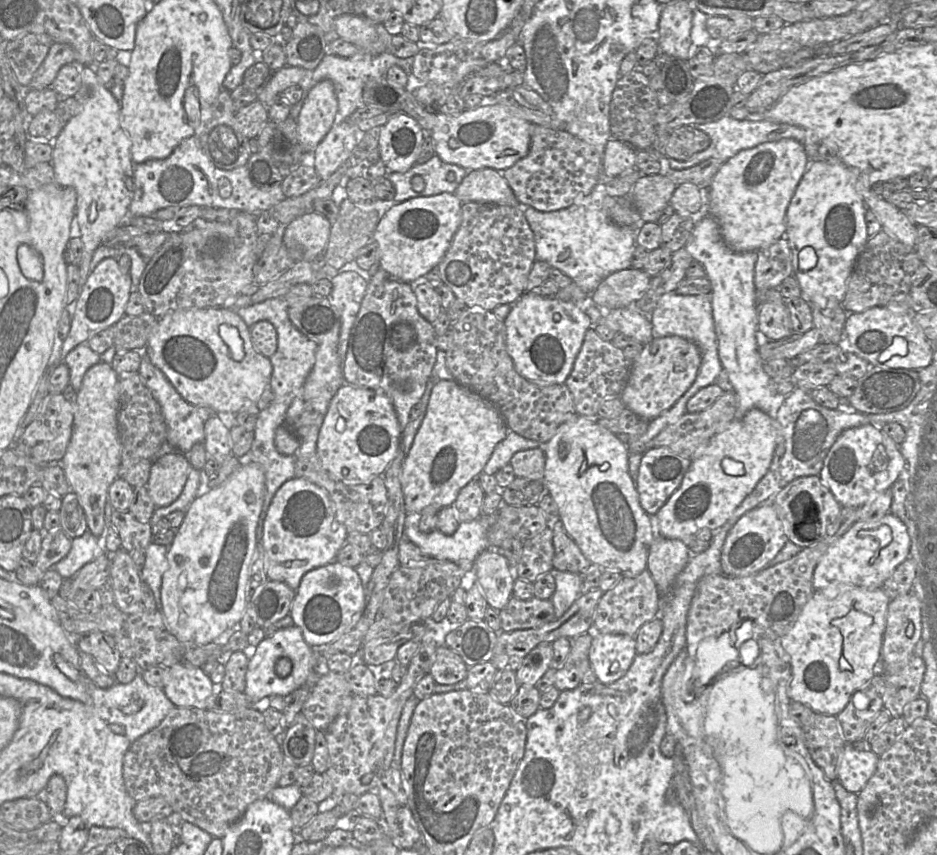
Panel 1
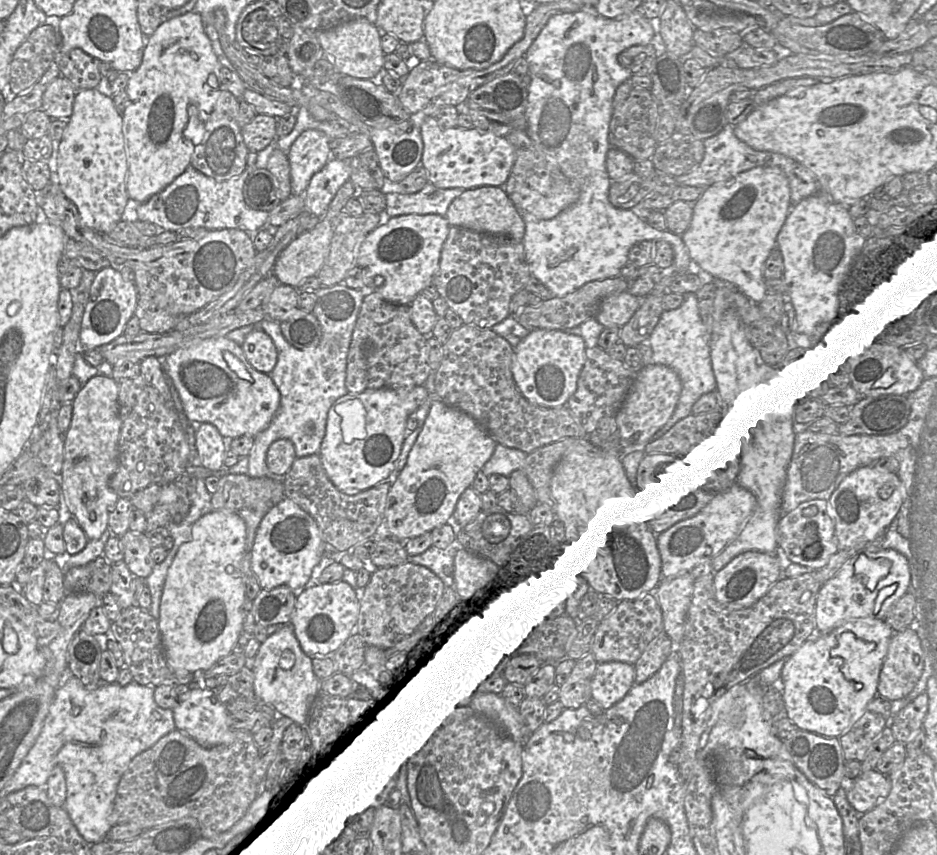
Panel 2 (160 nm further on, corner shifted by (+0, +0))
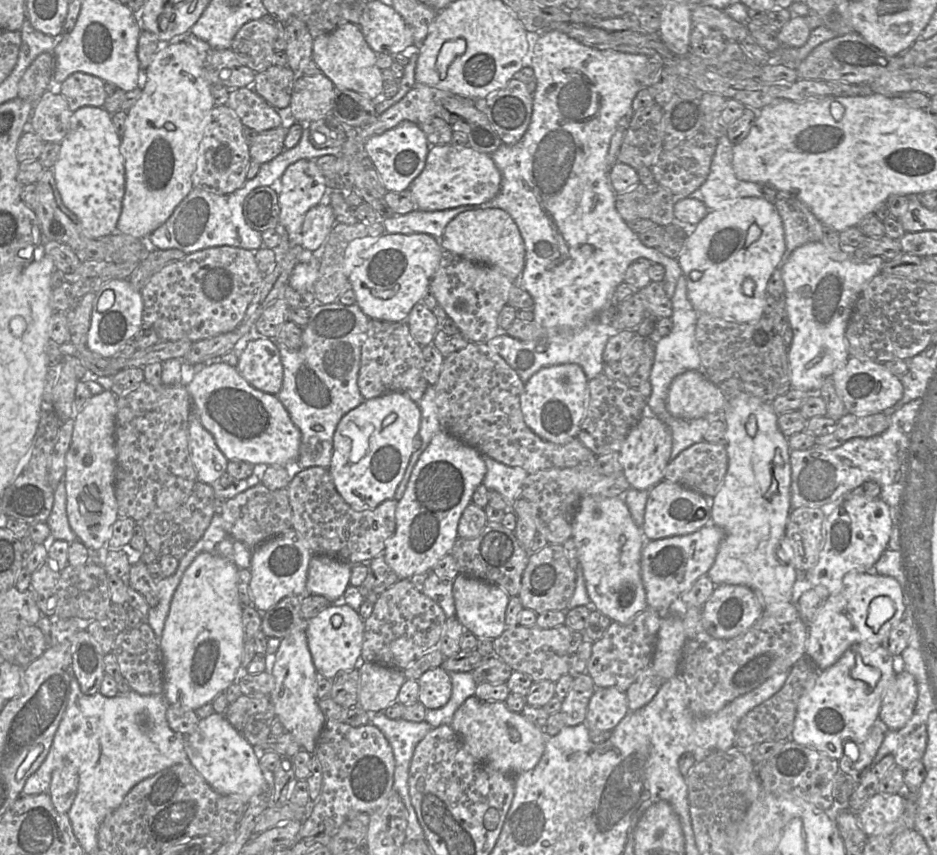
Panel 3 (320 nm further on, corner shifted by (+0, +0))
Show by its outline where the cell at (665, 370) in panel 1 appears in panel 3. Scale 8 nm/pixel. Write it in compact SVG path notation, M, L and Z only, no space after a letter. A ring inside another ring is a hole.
M646 412L630 430L623 442L619 461L631 488L649 491L664 480L664 471L670 462L672 434L670 428L655 415Z

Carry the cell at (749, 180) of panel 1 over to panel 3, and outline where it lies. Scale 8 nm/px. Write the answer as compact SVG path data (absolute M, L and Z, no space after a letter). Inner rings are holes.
M745 197L723 209L709 211L696 225L678 257L686 279L690 303L697 313L704 312L737 323L757 322L764 316L767 282L773 271L780 265L784 252L783 222L776 206L771 201L762 197ZM752 225L757 225L761 233L756 240L747 245L746 238Z

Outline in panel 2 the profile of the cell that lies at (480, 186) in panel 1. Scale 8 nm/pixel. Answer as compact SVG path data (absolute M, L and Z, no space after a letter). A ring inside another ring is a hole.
M481 186L464 190L450 204L446 219L450 226L463 227L478 233L505 236L517 242L523 242L525 235L522 215L503 187Z

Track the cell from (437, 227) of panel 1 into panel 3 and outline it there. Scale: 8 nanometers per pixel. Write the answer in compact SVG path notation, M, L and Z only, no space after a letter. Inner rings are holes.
M384 232L377 237L351 241L344 254L344 270L355 293L356 304L369 319L390 322L407 320L412 307L422 302L424 295L429 292L431 280L438 269L443 252L440 241L424 233L405 235Z

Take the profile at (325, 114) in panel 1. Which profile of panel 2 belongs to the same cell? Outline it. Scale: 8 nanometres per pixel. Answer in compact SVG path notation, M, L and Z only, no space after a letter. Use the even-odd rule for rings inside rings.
M318 129L303 131L288 152L291 194L305 193L312 176L330 159L330 138Z

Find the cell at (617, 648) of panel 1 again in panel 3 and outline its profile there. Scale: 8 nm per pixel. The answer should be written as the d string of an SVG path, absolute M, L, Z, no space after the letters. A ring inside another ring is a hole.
M615 687L596 688L588 703L585 725L588 732L612 732L628 712L626 692Z

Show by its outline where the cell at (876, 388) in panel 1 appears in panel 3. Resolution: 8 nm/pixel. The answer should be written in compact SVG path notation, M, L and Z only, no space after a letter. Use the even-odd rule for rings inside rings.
M879 412L867 416L845 413L837 422L836 428L823 436L817 437L814 445L828 449L837 448L855 437L869 438L884 432L890 425L888 412Z

